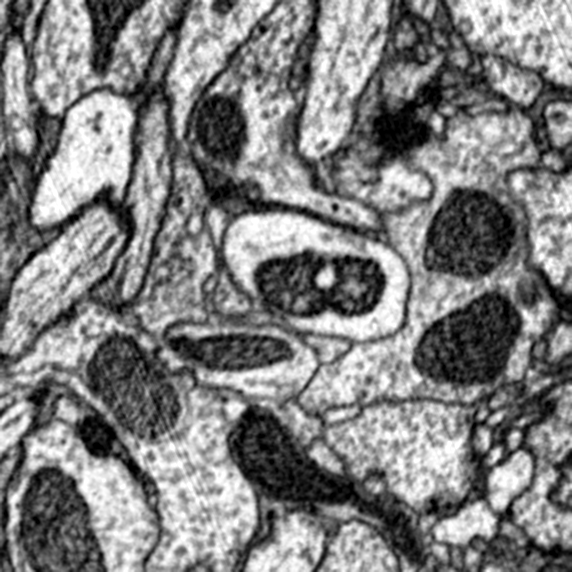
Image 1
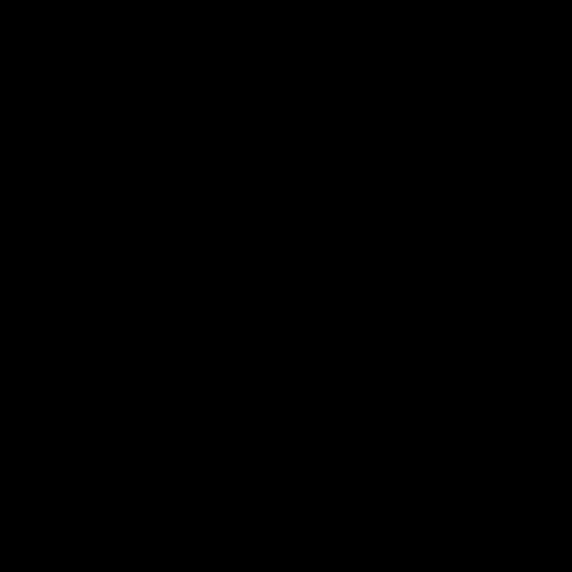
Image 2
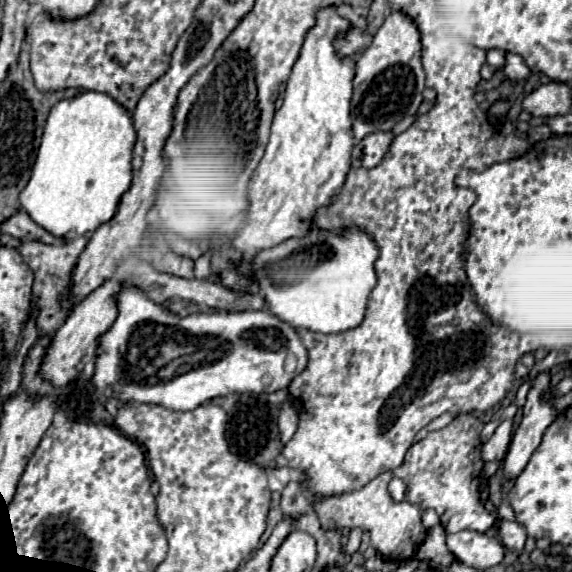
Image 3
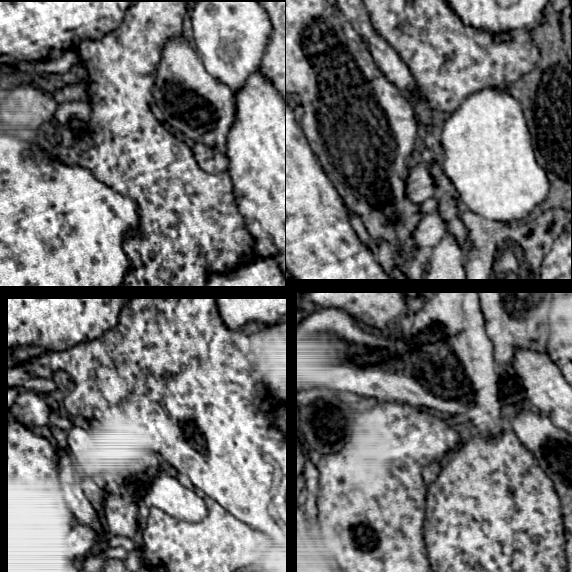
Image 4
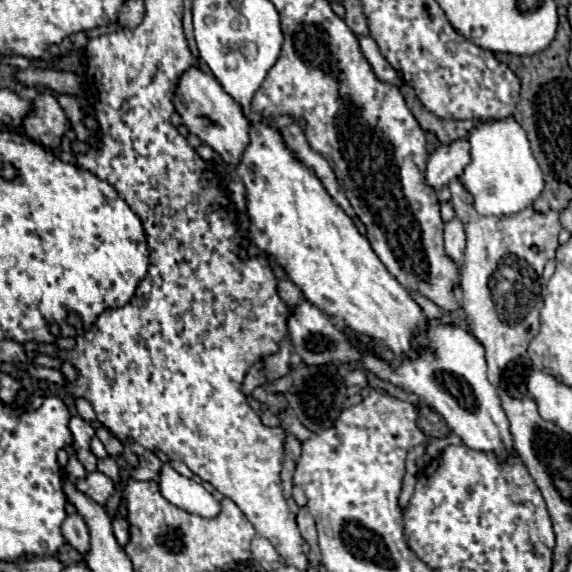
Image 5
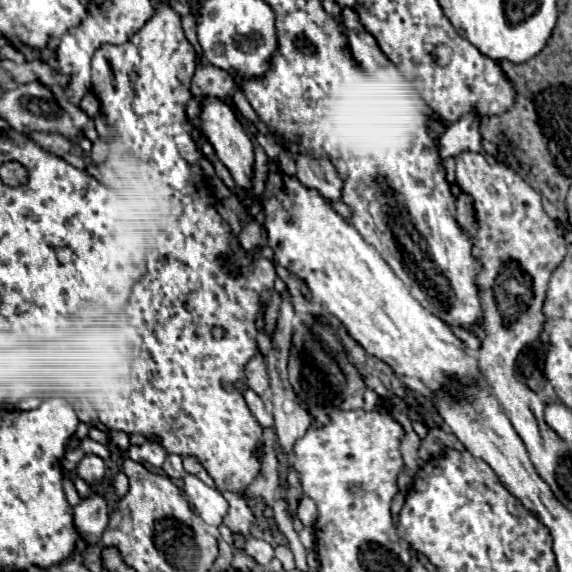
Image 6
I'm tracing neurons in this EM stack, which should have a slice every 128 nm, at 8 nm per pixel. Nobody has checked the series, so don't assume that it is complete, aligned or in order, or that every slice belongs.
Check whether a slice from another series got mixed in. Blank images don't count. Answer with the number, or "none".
none

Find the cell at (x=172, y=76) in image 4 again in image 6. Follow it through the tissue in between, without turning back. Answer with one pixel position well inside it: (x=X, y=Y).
(x=233, y=147)

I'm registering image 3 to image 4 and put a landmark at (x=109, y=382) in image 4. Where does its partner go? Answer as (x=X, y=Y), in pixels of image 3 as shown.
(x=470, y=370)

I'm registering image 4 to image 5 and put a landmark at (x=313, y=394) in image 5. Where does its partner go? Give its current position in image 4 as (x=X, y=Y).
(x=323, y=400)

